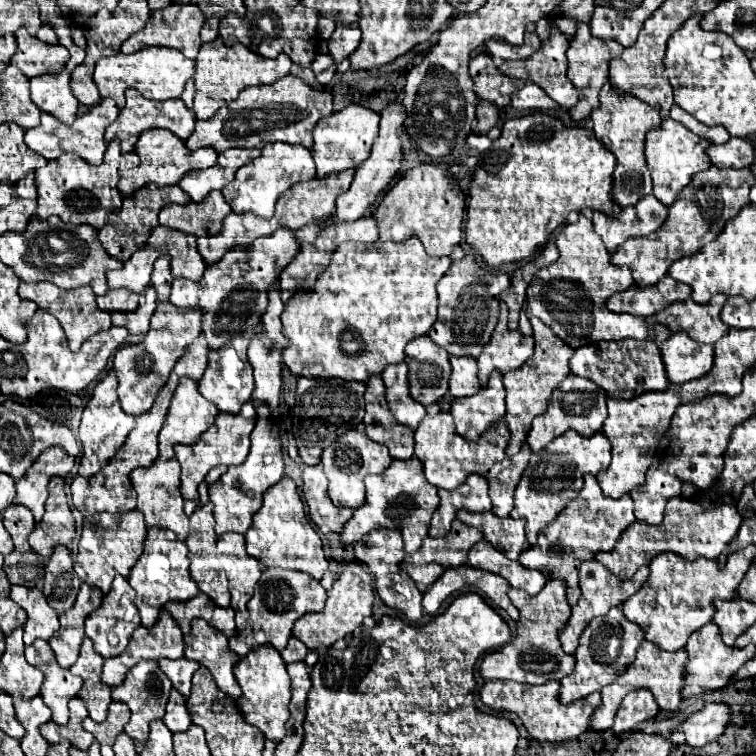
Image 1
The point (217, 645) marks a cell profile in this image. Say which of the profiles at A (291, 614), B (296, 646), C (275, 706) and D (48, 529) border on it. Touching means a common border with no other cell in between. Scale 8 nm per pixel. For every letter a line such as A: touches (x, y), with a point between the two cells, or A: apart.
A: touches (231, 649)
B: apart
C: touches (236, 679)
D: apart

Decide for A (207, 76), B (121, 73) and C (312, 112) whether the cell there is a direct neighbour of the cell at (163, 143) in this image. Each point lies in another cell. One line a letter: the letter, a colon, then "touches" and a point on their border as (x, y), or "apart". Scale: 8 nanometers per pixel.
A: apart
B: apart
C: touches (200, 148)

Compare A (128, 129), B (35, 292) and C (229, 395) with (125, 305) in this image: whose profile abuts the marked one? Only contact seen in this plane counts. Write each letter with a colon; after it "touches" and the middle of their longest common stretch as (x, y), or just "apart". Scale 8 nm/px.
A: apart
B: touches (100, 307)
C: apart

